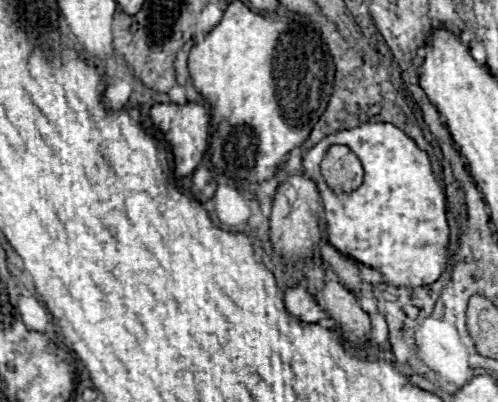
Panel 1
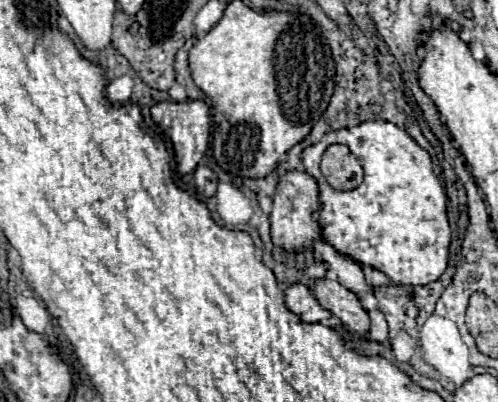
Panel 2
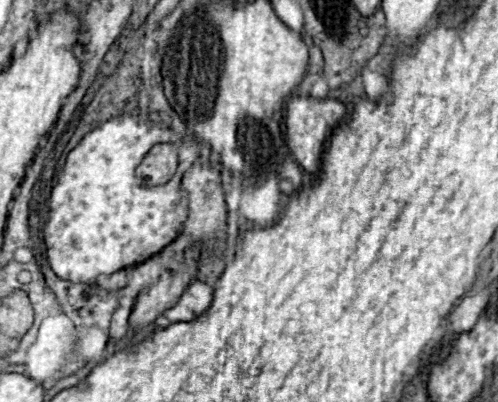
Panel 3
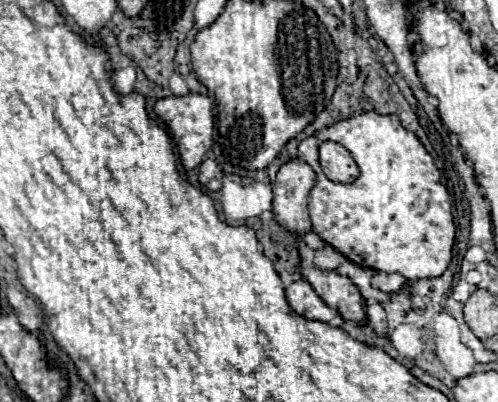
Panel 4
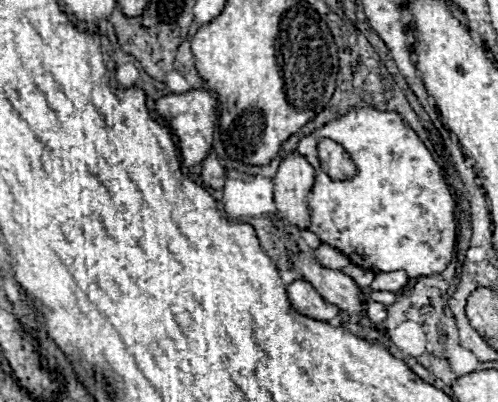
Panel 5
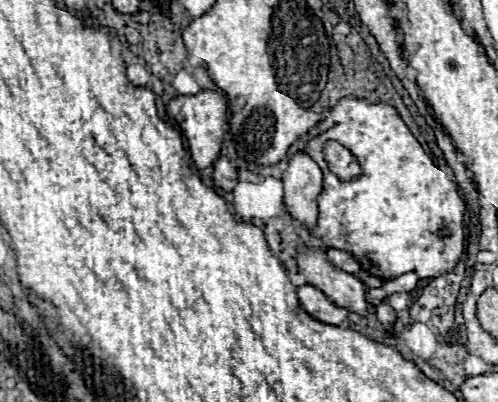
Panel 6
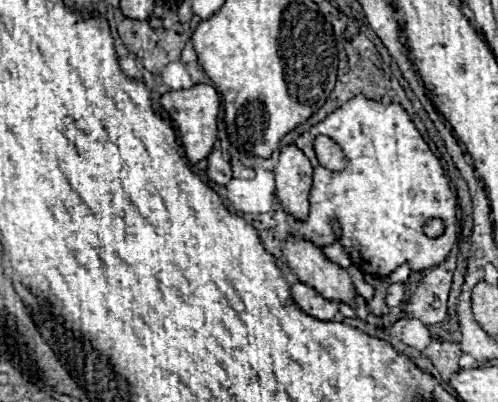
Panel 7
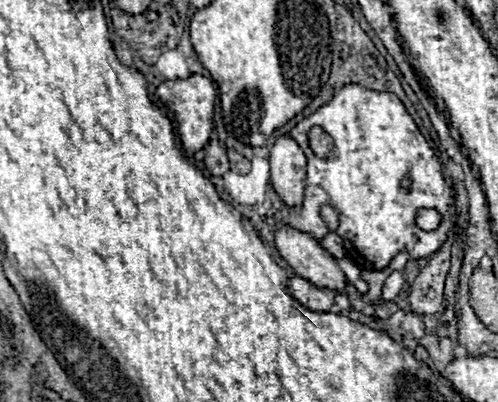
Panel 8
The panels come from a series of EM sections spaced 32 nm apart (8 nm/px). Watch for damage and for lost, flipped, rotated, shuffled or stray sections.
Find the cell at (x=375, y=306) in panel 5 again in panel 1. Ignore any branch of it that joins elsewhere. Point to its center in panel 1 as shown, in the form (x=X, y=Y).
(x=380, y=336)

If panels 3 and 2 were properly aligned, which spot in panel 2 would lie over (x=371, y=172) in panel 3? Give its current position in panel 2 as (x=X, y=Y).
(x=126, y=172)

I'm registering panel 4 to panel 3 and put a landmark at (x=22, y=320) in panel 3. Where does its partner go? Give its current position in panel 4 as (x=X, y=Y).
(x=475, y=320)

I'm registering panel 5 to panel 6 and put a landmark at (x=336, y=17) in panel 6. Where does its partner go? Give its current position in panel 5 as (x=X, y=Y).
(x=345, y=21)

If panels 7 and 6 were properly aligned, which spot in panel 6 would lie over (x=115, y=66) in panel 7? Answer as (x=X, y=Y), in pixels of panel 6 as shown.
(x=124, y=70)

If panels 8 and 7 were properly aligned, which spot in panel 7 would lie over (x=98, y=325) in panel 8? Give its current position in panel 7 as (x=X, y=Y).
(x=93, y=317)

